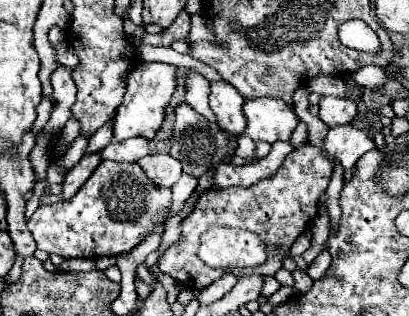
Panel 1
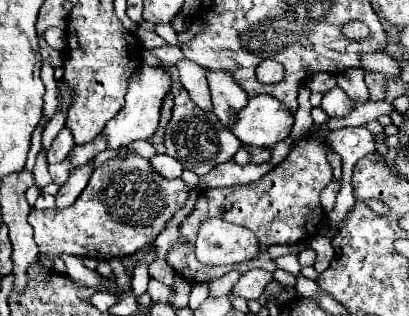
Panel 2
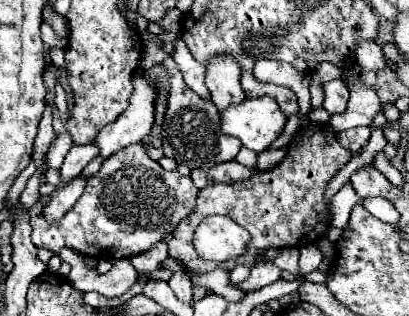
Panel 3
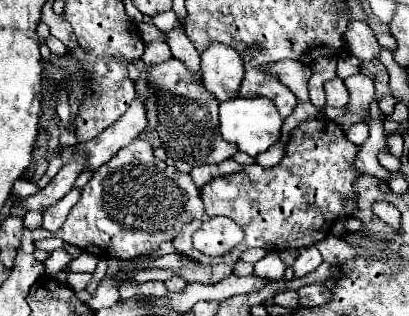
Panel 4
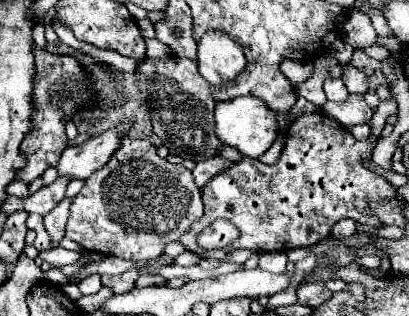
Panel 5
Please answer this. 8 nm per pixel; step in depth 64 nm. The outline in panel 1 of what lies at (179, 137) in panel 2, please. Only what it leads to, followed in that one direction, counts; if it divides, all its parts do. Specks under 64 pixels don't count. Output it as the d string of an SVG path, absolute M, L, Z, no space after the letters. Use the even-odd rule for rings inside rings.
M186 102L178 104L174 132L170 138L170 156L182 164L182 172L200 178L212 166L220 164L226 156L232 156L234 152L236 152L236 146L232 146L232 136L228 132L224 132L218 124L210 124L190 104L186 104Z

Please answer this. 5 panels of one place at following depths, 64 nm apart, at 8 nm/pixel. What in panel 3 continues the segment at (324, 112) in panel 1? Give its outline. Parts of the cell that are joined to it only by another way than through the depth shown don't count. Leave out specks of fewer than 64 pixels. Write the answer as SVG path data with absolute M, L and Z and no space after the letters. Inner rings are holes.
M342 78L338 80L330 80L324 84L324 108L330 112L330 114L342 114L346 110L346 102L348 102L348 88L344 84Z

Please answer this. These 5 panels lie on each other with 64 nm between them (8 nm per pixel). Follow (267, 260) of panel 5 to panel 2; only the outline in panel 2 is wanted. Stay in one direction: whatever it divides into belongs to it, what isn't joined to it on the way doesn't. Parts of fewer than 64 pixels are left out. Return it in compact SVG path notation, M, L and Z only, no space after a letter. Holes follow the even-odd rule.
M252 268L248 270L234 286L234 294L246 298L246 300L258 300L260 294L264 292L264 286L274 280L274 272L262 270L262 268Z

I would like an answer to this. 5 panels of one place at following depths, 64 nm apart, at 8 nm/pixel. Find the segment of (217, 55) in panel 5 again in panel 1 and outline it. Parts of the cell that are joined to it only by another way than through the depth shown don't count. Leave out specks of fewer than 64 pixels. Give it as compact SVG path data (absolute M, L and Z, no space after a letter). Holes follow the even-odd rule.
M212 80L212 94L210 94L210 106L218 118L220 128L230 132L232 136L242 134L244 130L244 114L242 94L224 80Z

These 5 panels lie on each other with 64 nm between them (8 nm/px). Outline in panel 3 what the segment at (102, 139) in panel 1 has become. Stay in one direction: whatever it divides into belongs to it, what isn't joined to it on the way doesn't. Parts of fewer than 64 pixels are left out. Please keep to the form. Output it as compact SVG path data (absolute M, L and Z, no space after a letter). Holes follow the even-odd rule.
M94 144L72 146L70 152L66 154L62 168L60 168L60 182L58 182L56 190L62 190L66 186L66 182L72 182L72 178L80 176L80 172L86 168L86 164L92 158L96 158L96 146Z

